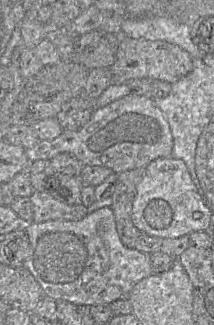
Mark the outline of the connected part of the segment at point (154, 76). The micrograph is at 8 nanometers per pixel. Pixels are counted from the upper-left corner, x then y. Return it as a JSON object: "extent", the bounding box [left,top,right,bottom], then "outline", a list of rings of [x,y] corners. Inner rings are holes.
{"extent":[110,36,193,83],"outline":[[[121,36],[116,59],[110,71],[113,82],[128,83],[136,78],[174,83],[193,69],[193,57],[177,45],[166,41]]]}

